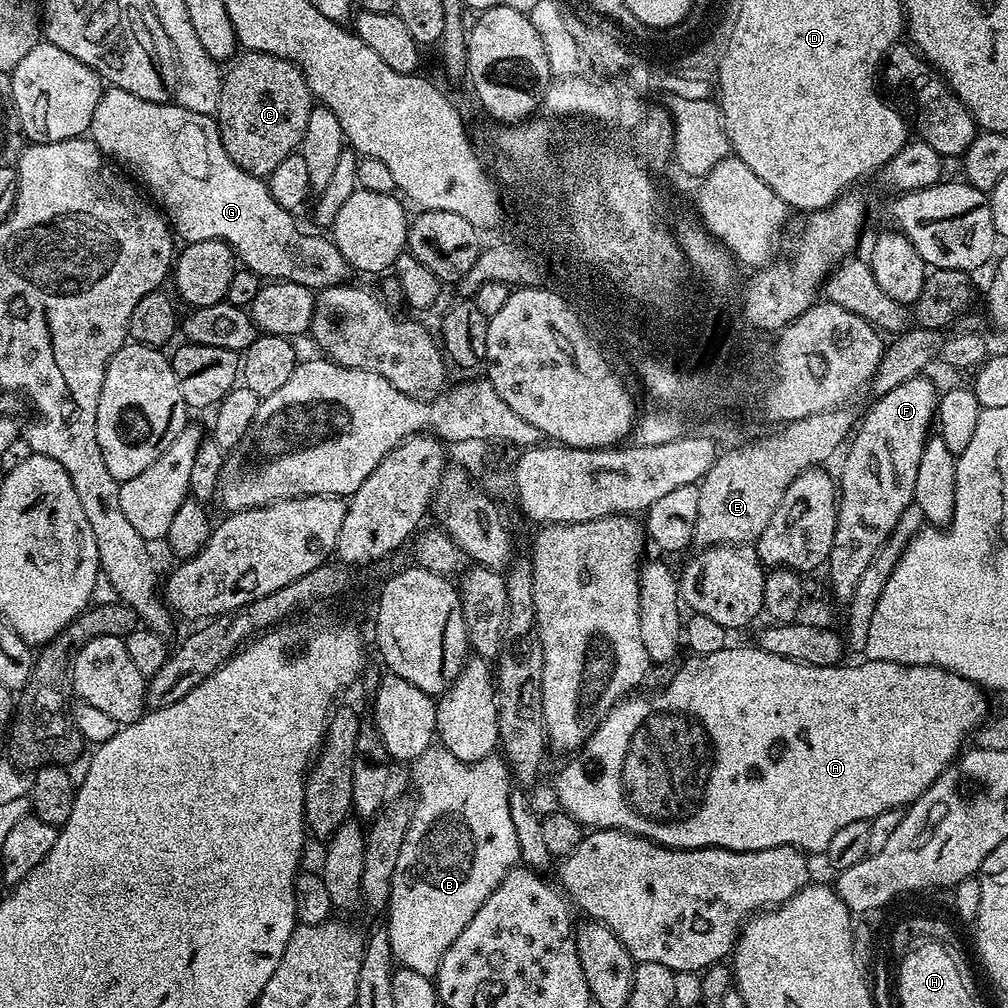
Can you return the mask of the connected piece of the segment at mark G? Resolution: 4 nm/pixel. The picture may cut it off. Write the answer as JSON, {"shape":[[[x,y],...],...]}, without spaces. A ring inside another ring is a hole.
{"shape":[[[109,87],[100,93],[98,110],[94,110],[88,132],[103,156],[111,158],[133,181],[143,185],[147,195],[162,209],[173,233],[179,239],[181,236],[181,241],[226,242],[243,267],[269,281],[288,281],[319,290],[338,286],[349,279],[348,263],[346,258],[342,258],[342,250],[338,250],[336,243],[324,234],[307,236],[300,232],[296,216],[274,200],[269,185],[261,177],[251,176],[242,170],[234,158],[226,154],[220,128],[212,116],[194,113],[175,102],[150,102],[146,98],[138,98],[138,94]]]}

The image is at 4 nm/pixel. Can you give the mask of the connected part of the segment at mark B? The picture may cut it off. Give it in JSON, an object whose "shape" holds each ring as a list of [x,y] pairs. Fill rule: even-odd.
{"shape":[[[433,746],[425,750],[420,757],[411,761],[410,768],[412,768],[412,784],[416,787],[416,800],[414,796],[412,821],[406,830],[406,842],[402,842],[402,854],[398,854],[398,866],[394,866],[392,893],[386,909],[386,915],[388,915],[386,931],[390,938],[392,955],[403,967],[414,970],[423,976],[435,977],[440,959],[444,957],[446,950],[450,950],[450,946],[454,946],[454,938],[458,938],[458,934],[462,934],[462,930],[466,930],[466,926],[470,926],[470,918],[474,918],[474,914],[478,914],[482,902],[486,902],[486,898],[490,898],[490,894],[494,892],[498,882],[502,882],[502,878],[506,878],[508,871],[517,867],[520,860],[518,834],[514,832],[514,821],[510,818],[510,794],[514,791],[514,782],[510,777],[507,763],[499,755],[493,754],[487,756],[485,760],[467,764],[454,758],[454,754],[450,754],[450,750],[446,750],[442,746]]]}

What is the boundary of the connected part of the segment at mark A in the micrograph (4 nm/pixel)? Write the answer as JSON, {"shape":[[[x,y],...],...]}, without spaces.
{"shape":[[[729,646],[718,650],[718,654],[692,656],[677,670],[676,677],[665,686],[664,692],[658,693],[652,701],[633,695],[609,710],[583,748],[579,749],[578,755],[568,758],[561,766],[556,776],[556,800],[560,803],[557,805],[589,829],[621,828],[667,848],[725,848],[735,852],[753,852],[774,846],[794,846],[805,854],[823,853],[835,832],[849,822],[870,822],[886,810],[912,805],[961,755],[964,739],[967,736],[969,739],[989,715],[985,693],[980,685],[957,672],[947,672],[945,668],[934,666],[910,666],[869,659],[865,659],[864,664],[848,663],[839,666],[803,664],[790,658],[778,658],[778,654],[770,654],[759,646]]]}

